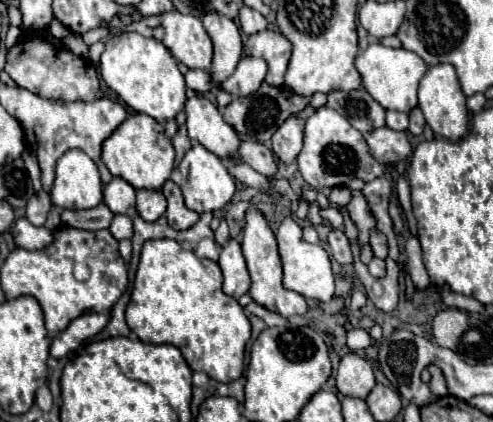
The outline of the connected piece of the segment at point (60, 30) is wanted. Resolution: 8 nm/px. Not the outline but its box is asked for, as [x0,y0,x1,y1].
[49,18,71,40]

